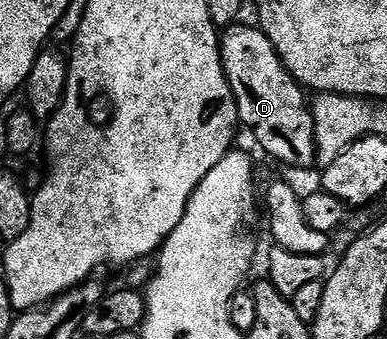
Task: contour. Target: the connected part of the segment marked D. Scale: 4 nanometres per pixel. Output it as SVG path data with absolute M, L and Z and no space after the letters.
M237 24L227 27L220 34L220 59L222 60L222 78L230 84L234 92L234 100L240 113L239 125L245 126L256 137L256 142L276 162L284 166L293 166L296 170L313 169L316 163L316 146L314 120L310 109L309 99L299 82L292 79L292 74L282 64L274 44L260 29L259 25L244 26Z

